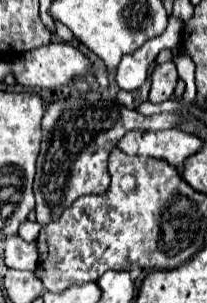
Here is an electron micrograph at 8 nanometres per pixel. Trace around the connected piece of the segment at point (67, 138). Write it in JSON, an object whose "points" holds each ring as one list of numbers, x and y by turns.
{"points":[[67,97,47,105,41,129,41,151,37,157,35,167,35,213,37,223,47,225,57,221,61,213,73,205,75,199,83,195,99,195,105,193,109,187,109,173,107,173,107,157,117,141,133,131,159,131,171,129,179,125,181,117,175,113,161,113,161,115,141,115,127,107,117,107,115,101,97,99,97,97]]}

